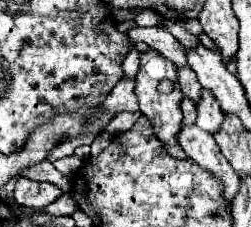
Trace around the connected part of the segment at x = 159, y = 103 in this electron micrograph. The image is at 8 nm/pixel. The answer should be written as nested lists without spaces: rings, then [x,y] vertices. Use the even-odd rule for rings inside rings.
[[[147,51],[141,55],[141,65],[139,65],[139,73],[137,73],[137,85],[135,85],[135,93],[137,93],[137,99],[139,99],[139,109],[141,113],[149,119],[153,131],[155,131],[155,137],[163,143],[165,151],[175,157],[175,159],[189,159],[185,155],[185,151],[181,149],[179,145],[179,133],[183,129],[183,113],[181,113],[181,99],[183,99],[183,93],[181,93],[181,87],[179,87],[179,81],[177,81],[177,67],[167,59],[163,57],[161,53],[157,51]],[[167,79],[171,83],[175,83],[173,91],[169,93],[163,93],[159,91],[159,83]]]

